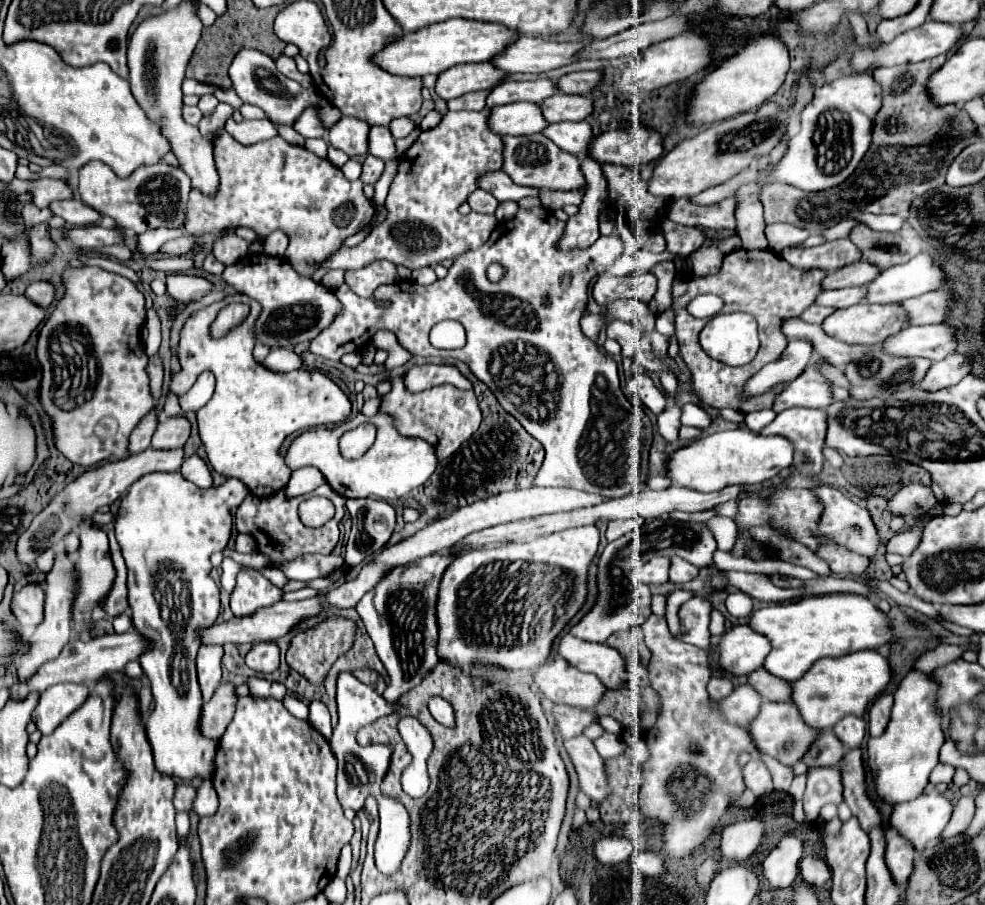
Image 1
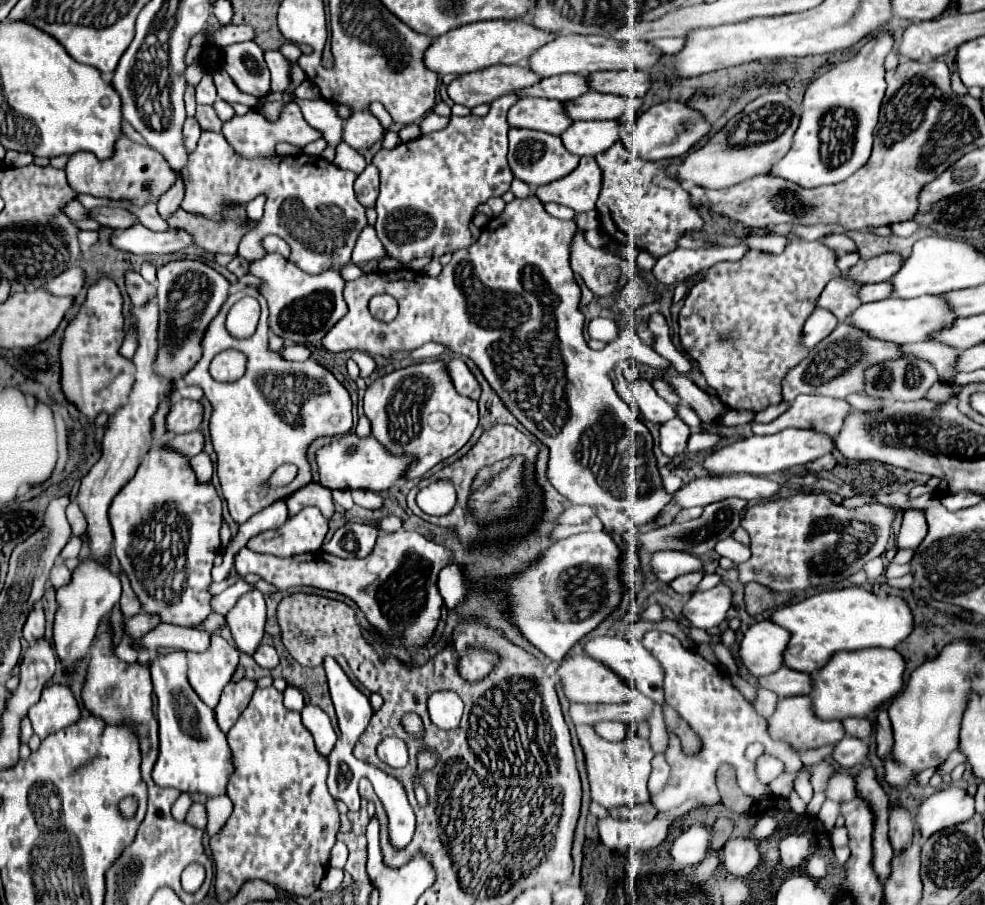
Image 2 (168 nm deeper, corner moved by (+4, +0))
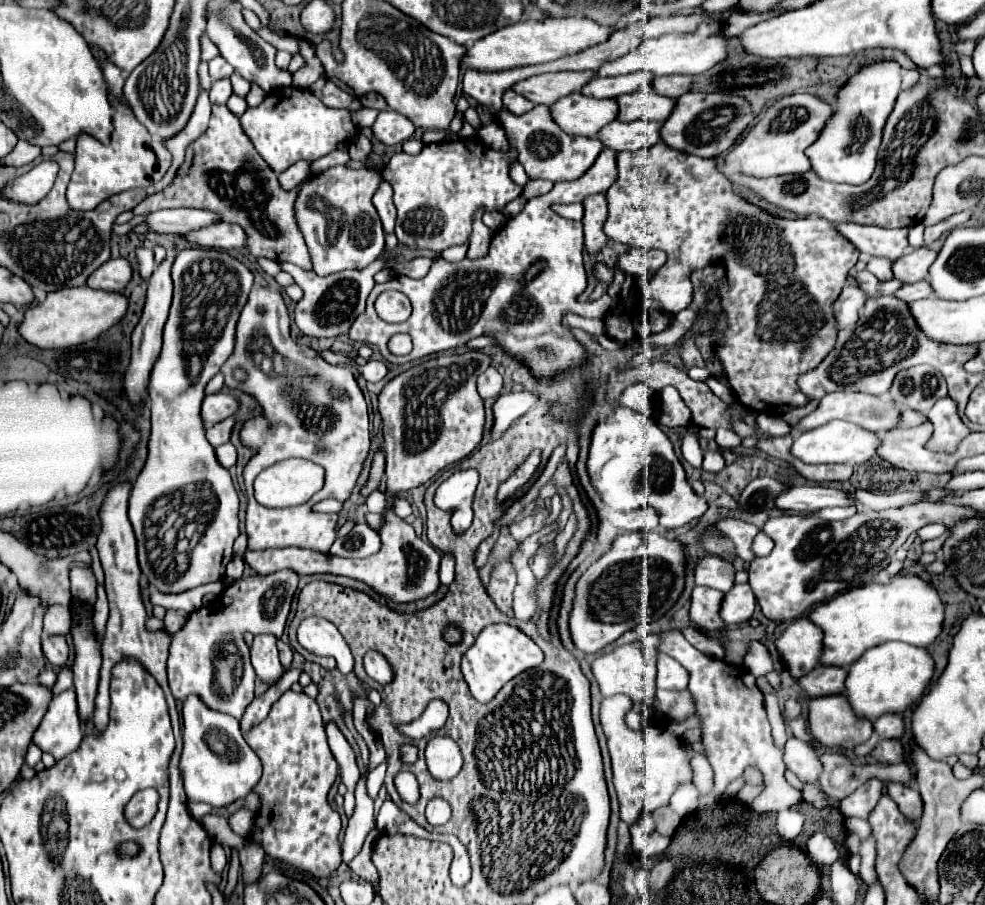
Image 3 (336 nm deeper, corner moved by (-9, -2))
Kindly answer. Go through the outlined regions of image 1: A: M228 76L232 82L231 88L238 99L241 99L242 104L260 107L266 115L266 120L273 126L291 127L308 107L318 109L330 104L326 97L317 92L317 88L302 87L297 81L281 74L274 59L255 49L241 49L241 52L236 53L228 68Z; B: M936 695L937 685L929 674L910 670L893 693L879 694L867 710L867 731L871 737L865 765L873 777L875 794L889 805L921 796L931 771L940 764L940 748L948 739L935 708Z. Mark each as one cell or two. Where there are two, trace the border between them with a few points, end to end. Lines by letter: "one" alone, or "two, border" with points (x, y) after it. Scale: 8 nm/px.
A: one
B: two, border (893, 693), (893, 704), (886, 727), (878, 736), (871, 737)

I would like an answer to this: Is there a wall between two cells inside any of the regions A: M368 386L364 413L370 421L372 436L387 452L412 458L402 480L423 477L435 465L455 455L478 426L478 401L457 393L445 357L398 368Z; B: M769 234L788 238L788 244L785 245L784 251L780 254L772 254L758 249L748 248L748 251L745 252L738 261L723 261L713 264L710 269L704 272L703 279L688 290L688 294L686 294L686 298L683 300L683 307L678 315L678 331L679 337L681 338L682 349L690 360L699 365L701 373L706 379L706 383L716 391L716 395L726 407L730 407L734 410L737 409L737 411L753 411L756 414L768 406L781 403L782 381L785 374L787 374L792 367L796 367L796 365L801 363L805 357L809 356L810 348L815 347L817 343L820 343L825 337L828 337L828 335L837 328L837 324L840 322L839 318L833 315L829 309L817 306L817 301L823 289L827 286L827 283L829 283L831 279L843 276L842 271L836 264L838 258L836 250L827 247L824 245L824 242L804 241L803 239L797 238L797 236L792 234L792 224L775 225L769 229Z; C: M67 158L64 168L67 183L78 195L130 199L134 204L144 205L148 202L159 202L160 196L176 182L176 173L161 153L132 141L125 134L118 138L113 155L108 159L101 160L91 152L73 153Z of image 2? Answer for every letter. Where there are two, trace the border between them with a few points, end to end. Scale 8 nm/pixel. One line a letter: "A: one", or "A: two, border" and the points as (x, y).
A: one
B: two, border (816, 305), (801, 327), (800, 342), (809, 348)
C: one

